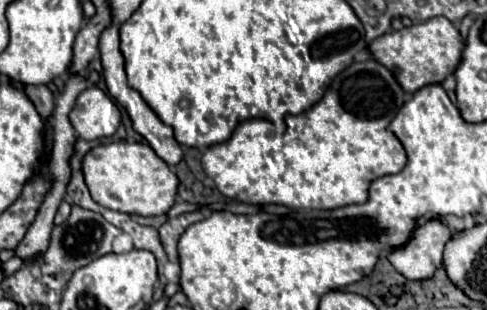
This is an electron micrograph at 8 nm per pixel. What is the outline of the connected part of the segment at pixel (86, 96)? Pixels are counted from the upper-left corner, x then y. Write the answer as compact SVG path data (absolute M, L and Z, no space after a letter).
M97 86L87 88L79 94L69 118L77 136L83 140L109 138L115 134L115 130L121 124L119 108Z

